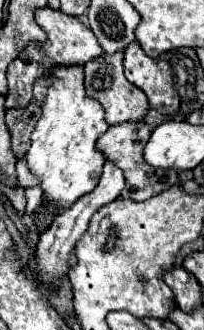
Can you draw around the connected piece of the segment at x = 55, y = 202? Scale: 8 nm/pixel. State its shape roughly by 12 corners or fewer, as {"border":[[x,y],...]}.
{"border":[[56,66],[26,154],[60,216],[96,188],[102,104],[84,70]]}

